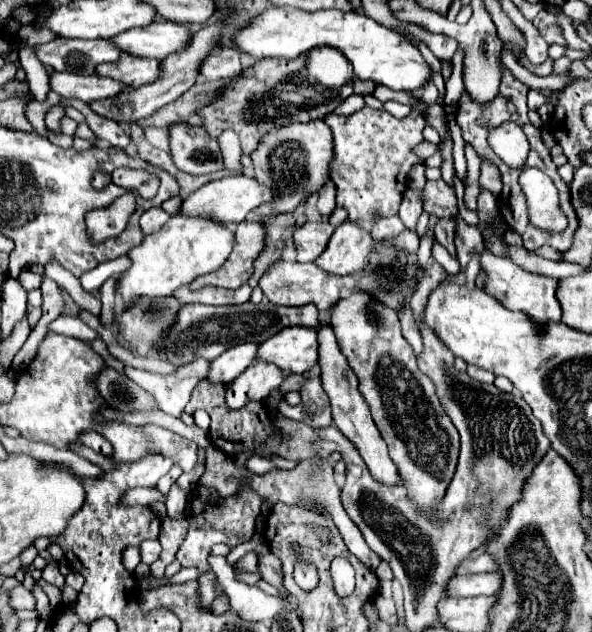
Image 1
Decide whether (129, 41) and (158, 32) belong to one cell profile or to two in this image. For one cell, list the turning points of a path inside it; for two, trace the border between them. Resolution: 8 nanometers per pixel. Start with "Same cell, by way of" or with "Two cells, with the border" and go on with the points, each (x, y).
Same cell, by way of (143, 37)

